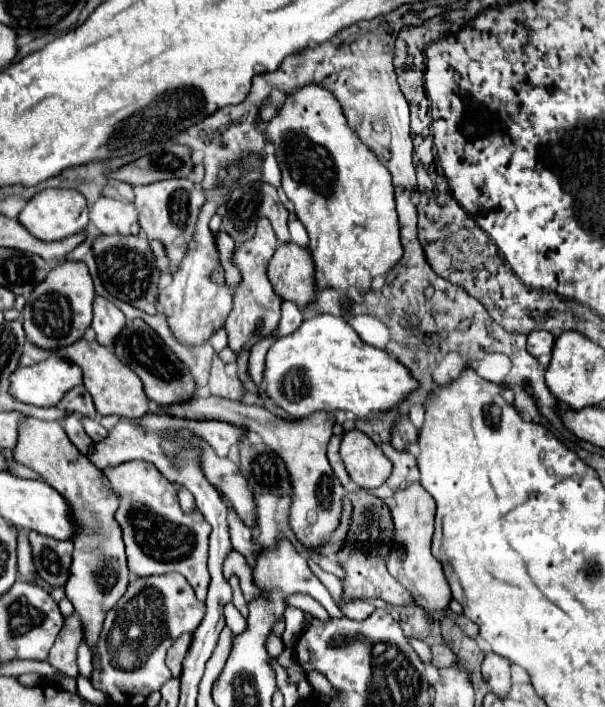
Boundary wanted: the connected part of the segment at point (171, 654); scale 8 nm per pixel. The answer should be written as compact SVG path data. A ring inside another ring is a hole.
M182 634L181 638L169 648L169 652L167 652L167 666L169 666L169 670L171 670L173 674L179 674L181 662L183 662L183 658L185 658L185 654L187 654L190 644L191 643L185 641L185 636Z

